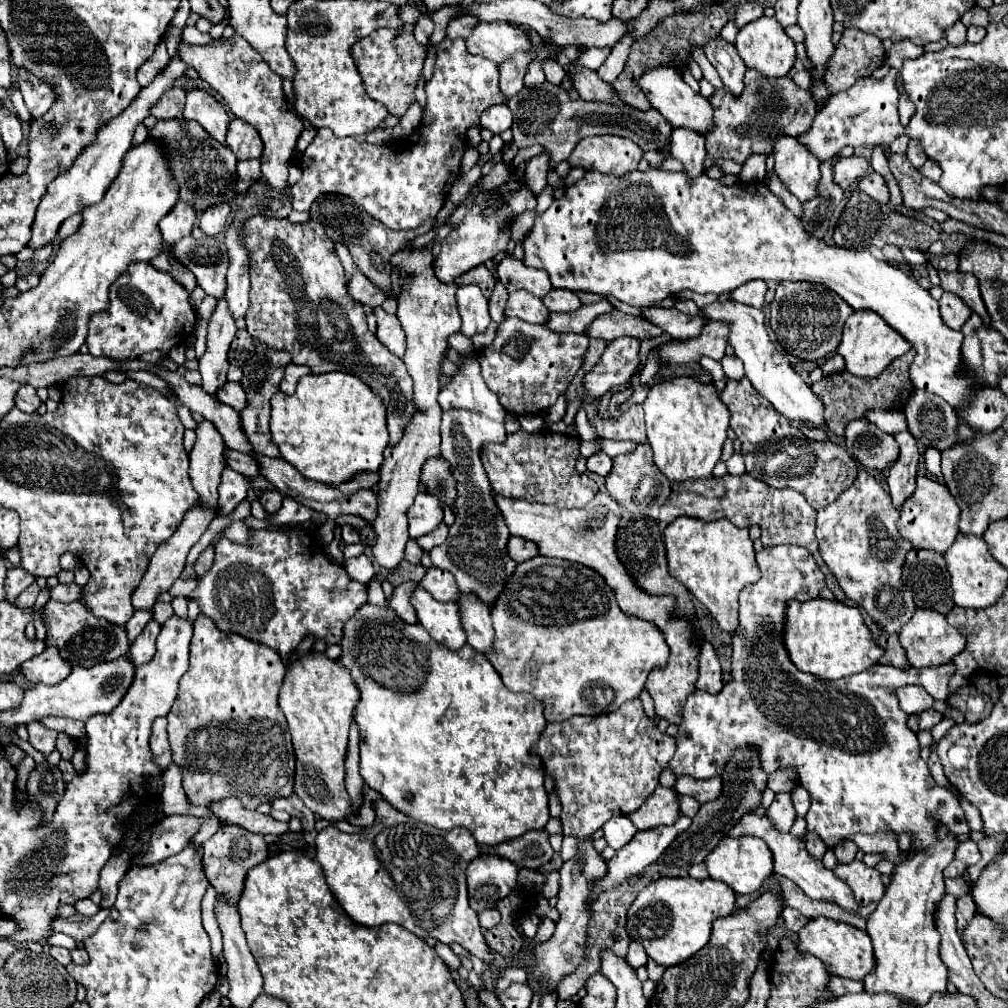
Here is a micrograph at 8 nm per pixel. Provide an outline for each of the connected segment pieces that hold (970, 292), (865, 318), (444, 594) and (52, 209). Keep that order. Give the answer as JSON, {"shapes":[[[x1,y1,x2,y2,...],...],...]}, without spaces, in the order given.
{"shapes":[[[940,271,940,283,942,283,942,289,948,291,948,293,954,293,958,295,976,315,982,317,982,323,988,327,990,319,988,319,988,311,984,307,984,301,980,299,980,289,978,289,978,283,976,283,976,277,974,275,968,275,968,273,960,273,960,271,954,271,954,273,944,273]],[[854,311,844,323,844,337,838,347,838,353,844,357,846,371,856,377,878,377,894,359,902,357,908,351,908,343,898,331,892,331,874,311]],[[430,567,426,571,424,579,420,581,420,587,426,589,438,601,456,601,460,593,456,579,452,579,452,573,438,567]],[[172,57,170,63,166,65,166,69,160,75,156,75,156,79,148,87,144,87,136,95,136,99,116,119,112,119,112,123,106,123,106,127,100,129,100,135,96,135,96,143,92,143,92,147,88,147,88,151,84,151,84,155,80,159,76,159,76,165,72,165,70,171,60,175,60,179,56,179,56,183,52,183,52,187,48,187,48,195,44,195,44,199,40,201,40,207,36,211,36,219,32,223,32,237,28,241,28,247,40,249,40,247,52,243,54,237,58,235,60,225,68,217,82,213,82,209,86,205,94,205,104,197,106,187,116,179,120,163,132,145,134,129,148,117,150,107,160,99,160,95,166,89,174,87,174,81,178,77,182,77,186,73,186,69,188,69,188,65,182,63,180,57]]]}

